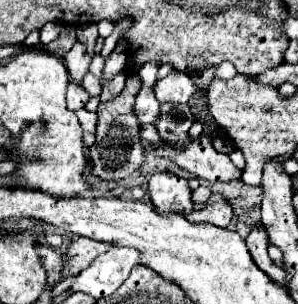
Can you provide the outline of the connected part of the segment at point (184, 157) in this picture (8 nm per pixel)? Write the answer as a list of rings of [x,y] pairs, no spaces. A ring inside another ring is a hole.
[[[211,126],[197,138],[189,136],[187,148],[171,148],[171,144],[161,142],[151,150],[157,158],[167,158],[183,170],[197,174],[197,178],[205,178],[209,182],[229,182],[241,176],[241,168],[235,168],[227,154],[213,148]]]

